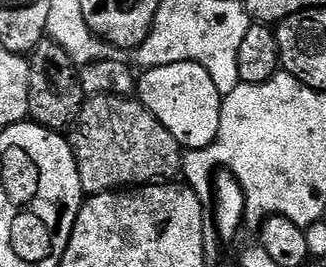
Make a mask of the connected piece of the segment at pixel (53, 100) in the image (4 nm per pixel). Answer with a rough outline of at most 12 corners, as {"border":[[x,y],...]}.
{"border":[[48,37],[29,52],[29,118],[59,133],[84,102],[79,68]]}

